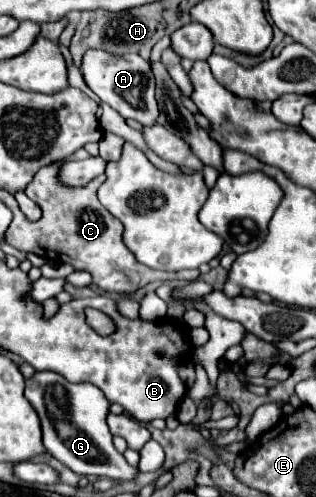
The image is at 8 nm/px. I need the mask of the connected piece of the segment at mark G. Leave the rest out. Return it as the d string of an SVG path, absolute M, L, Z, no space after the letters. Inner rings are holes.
M35 372L25 384L25 398L39 414L45 450L67 468L83 476L107 476L113 480L129 480L137 474L137 468L129 466L111 442L107 426L109 400L97 386L67 382L57 372Z

